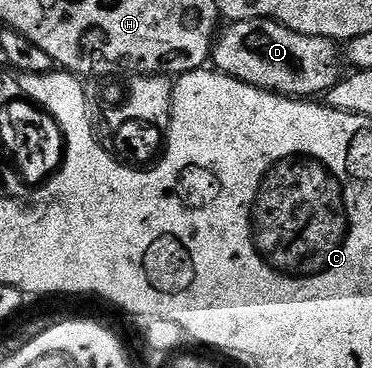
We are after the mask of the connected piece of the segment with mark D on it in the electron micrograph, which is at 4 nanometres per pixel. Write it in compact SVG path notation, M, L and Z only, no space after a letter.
M249 19L228 22L218 32L210 62L222 75L240 79L262 91L307 99L326 96L339 84L339 59L341 63L341 47L334 39L309 37L269 19Z

